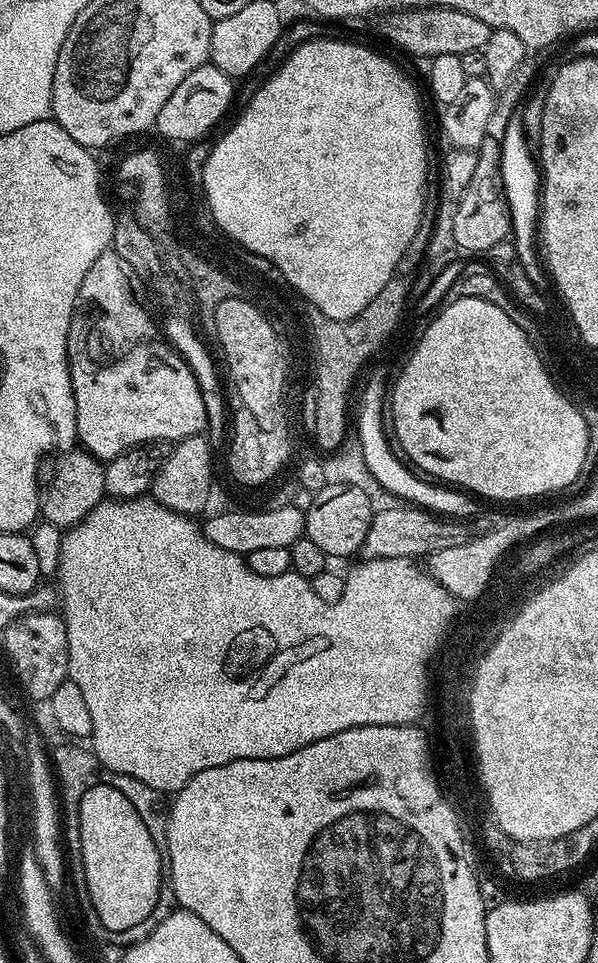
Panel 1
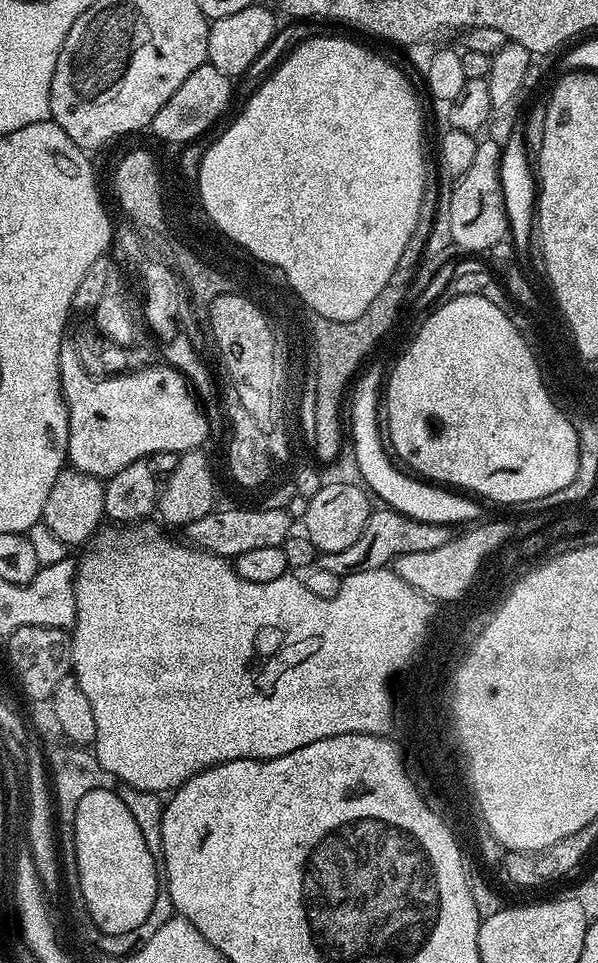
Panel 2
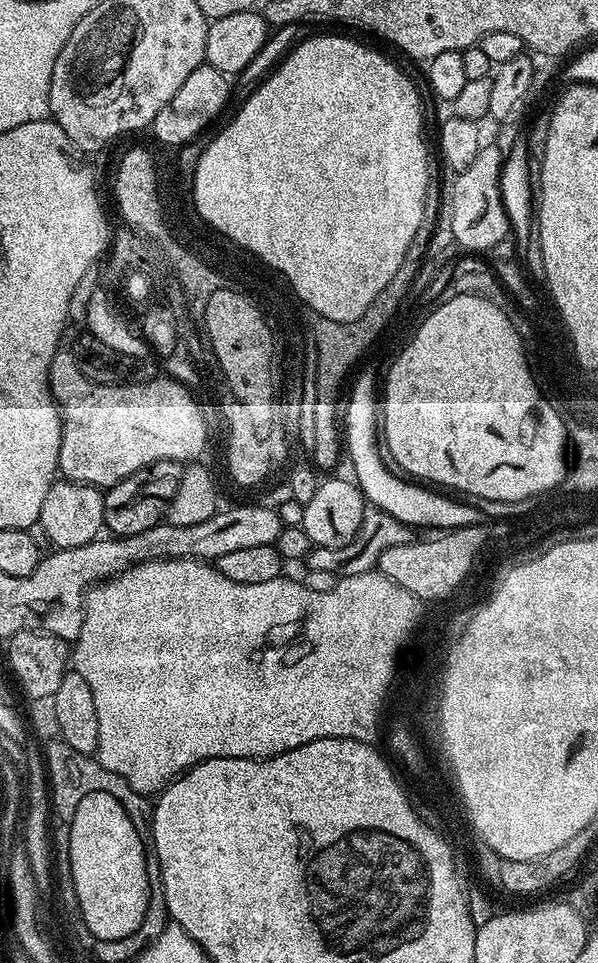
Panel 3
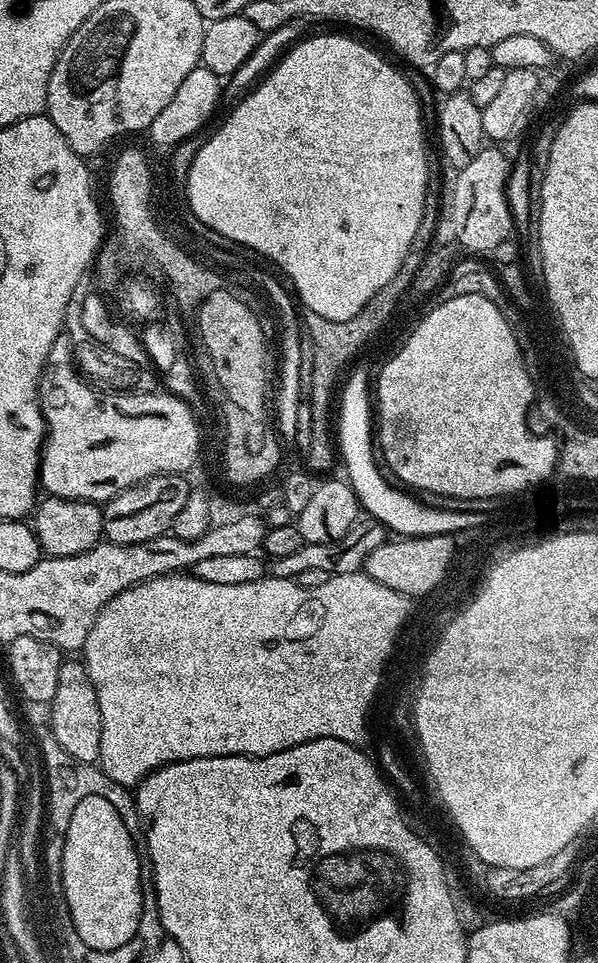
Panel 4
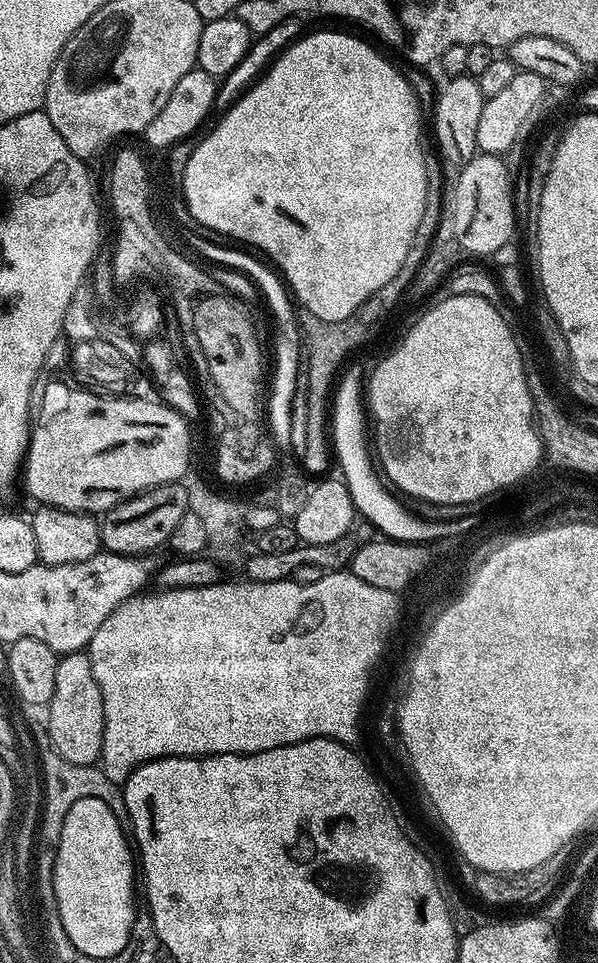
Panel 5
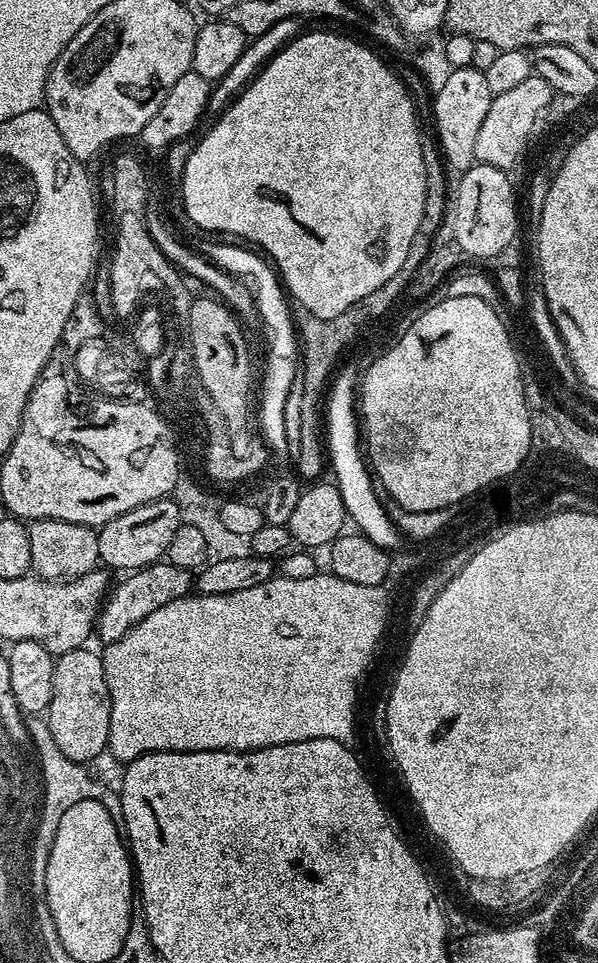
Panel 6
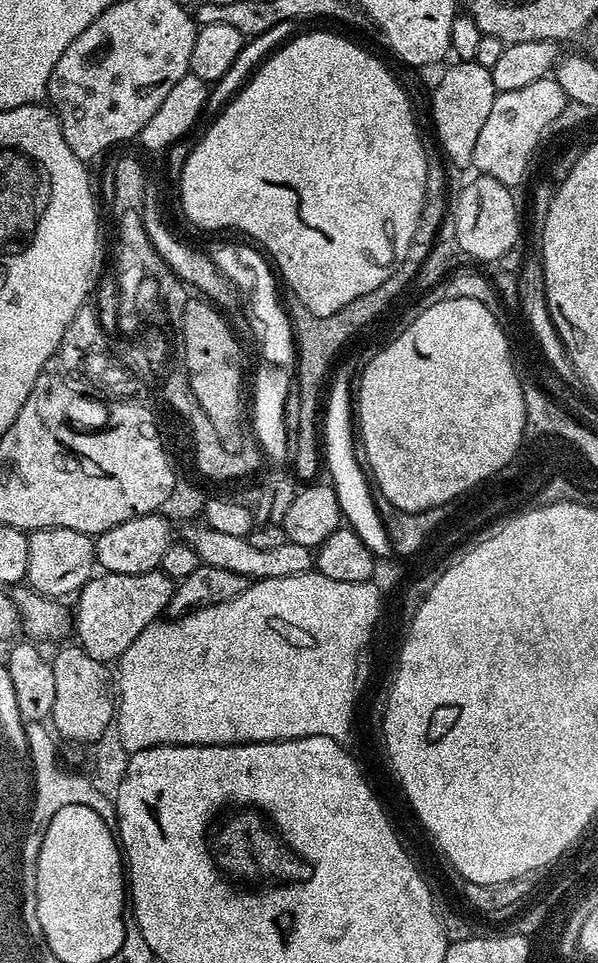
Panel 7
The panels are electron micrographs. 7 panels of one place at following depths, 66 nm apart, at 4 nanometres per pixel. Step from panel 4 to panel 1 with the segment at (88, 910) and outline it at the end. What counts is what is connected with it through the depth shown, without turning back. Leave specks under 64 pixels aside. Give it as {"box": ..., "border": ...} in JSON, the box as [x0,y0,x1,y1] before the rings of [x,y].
{"box":[78,778,161,944],"border":[[[107,778],[91,788],[82,801],[82,846],[78,855],[88,864],[88,888],[92,888],[92,900],[100,908],[100,920],[112,928],[112,940],[118,944],[125,939],[120,928],[144,920],[148,908],[152,908],[152,900],[156,900],[154,856],[161,849],[149,841],[148,832],[123,793],[121,779]]]}

